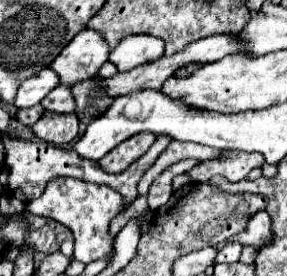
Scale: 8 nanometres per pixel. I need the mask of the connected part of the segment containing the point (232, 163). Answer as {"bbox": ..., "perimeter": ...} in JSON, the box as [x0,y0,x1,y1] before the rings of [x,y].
{"bbox":[189,149,265,183],"perimeter":[[[223,149],[223,155],[213,159],[213,161],[203,161],[195,165],[189,175],[193,181],[203,183],[213,175],[223,175],[229,181],[241,181],[249,175],[251,169],[263,167],[265,157],[261,153],[243,153],[239,149]]]}

